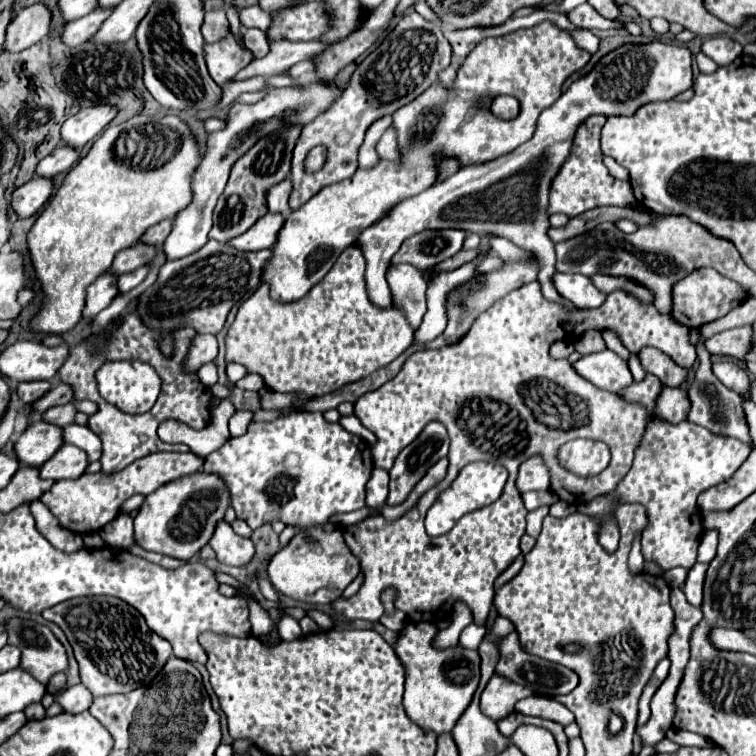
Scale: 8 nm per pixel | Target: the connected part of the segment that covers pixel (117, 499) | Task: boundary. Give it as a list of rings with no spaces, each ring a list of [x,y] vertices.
[[[192,451],[187,453],[152,453],[142,459],[136,459],[126,469],[112,473],[112,475],[84,473],[82,477],[78,477],[74,481],[56,481],[50,487],[50,491],[46,491],[40,499],[56,515],[56,519],[60,521],[62,527],[66,527],[74,533],[92,533],[92,531],[100,531],[106,523],[110,523],[120,513],[122,503],[128,497],[132,497],[134,493],[148,495],[174,479],[202,471],[203,465],[204,459]]]

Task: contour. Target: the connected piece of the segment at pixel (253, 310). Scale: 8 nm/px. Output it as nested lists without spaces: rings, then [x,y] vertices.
[[[352,245],[342,251],[328,275],[300,301],[276,303],[268,295],[268,285],[260,285],[256,293],[240,305],[234,323],[226,333],[226,361],[244,365],[248,373],[260,373],[272,391],[298,391],[308,397],[334,392],[342,385],[360,381],[384,367],[386,357],[397,358],[412,344],[414,330],[396,307],[380,309],[370,303],[364,285],[364,269],[364,255]]]

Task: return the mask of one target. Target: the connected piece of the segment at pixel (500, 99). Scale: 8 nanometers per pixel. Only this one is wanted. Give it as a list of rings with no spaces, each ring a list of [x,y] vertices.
[[[498,95],[492,103],[492,109],[490,109],[496,117],[500,119],[512,119],[516,117],[516,113],[520,111],[520,105],[516,103],[516,99],[508,97],[508,95]]]

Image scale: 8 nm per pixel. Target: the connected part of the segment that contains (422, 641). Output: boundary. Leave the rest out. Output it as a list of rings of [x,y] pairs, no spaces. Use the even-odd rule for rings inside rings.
[[[408,623],[406,629],[398,637],[398,645],[394,647],[406,665],[406,693],[404,693],[404,709],[406,715],[424,731],[432,731],[436,735],[450,733],[472,701],[472,695],[480,681],[480,655],[478,651],[468,651],[464,647],[450,647],[444,651],[434,649],[430,643],[436,635],[434,623]]]

